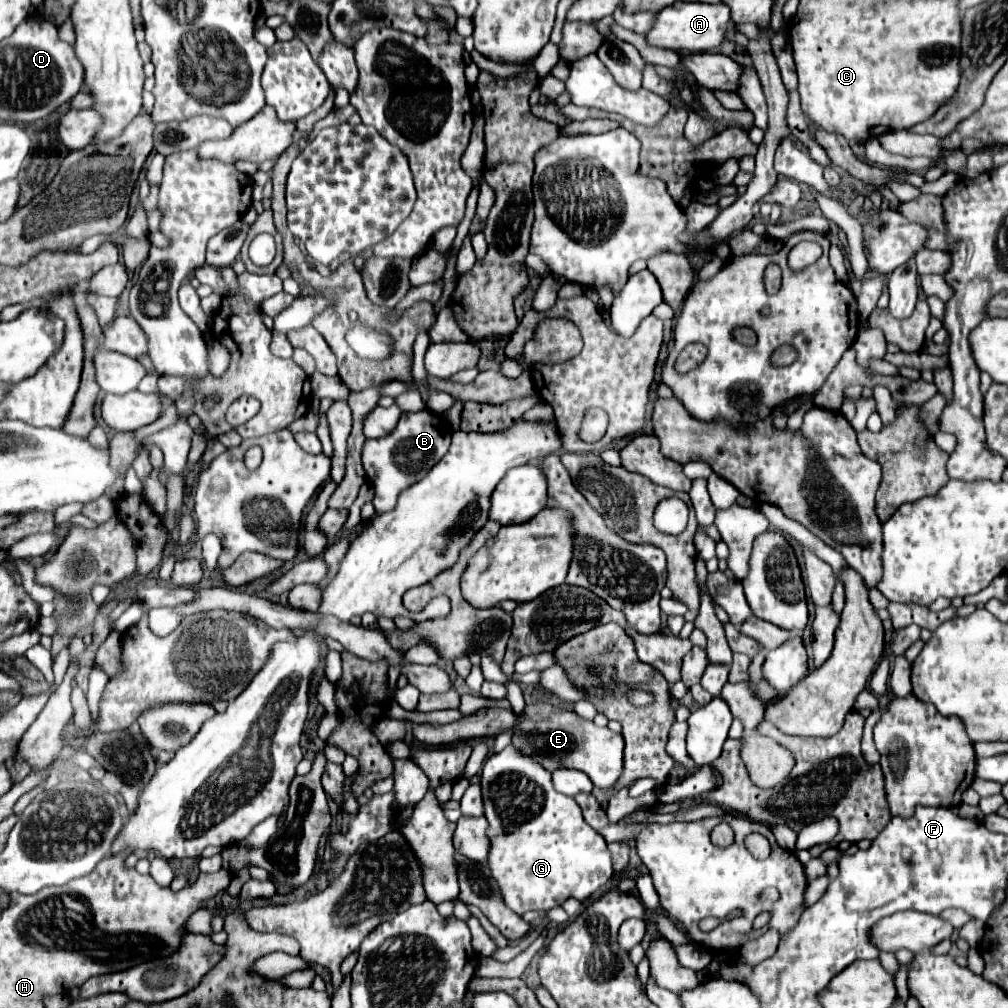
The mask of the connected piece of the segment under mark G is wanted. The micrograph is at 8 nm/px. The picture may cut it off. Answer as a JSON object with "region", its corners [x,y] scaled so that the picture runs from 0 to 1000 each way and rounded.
{"region":[[[503,740],[493,748],[487,748],[477,764],[477,782],[481,796],[481,812],[485,813],[485,861],[493,873],[501,897],[519,907],[523,903],[545,903],[555,899],[563,891],[576,895],[584,893],[594,881],[598,881],[606,869],[606,847],[598,829],[594,829],[576,810],[574,798],[561,788],[555,788],[547,778],[547,766],[537,762],[529,750],[521,750],[515,742]]]}

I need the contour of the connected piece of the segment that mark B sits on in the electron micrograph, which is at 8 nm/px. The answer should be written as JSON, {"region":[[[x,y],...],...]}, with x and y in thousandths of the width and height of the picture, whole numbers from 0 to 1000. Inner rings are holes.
{"region":[[[416,407],[416,409],[402,409],[398,411],[392,427],[380,435],[362,437],[358,446],[360,464],[364,470],[364,476],[368,478],[372,486],[370,502],[374,510],[386,508],[392,504],[394,490],[402,484],[416,478],[443,448],[447,438],[447,425],[445,421],[428,407]]]}

